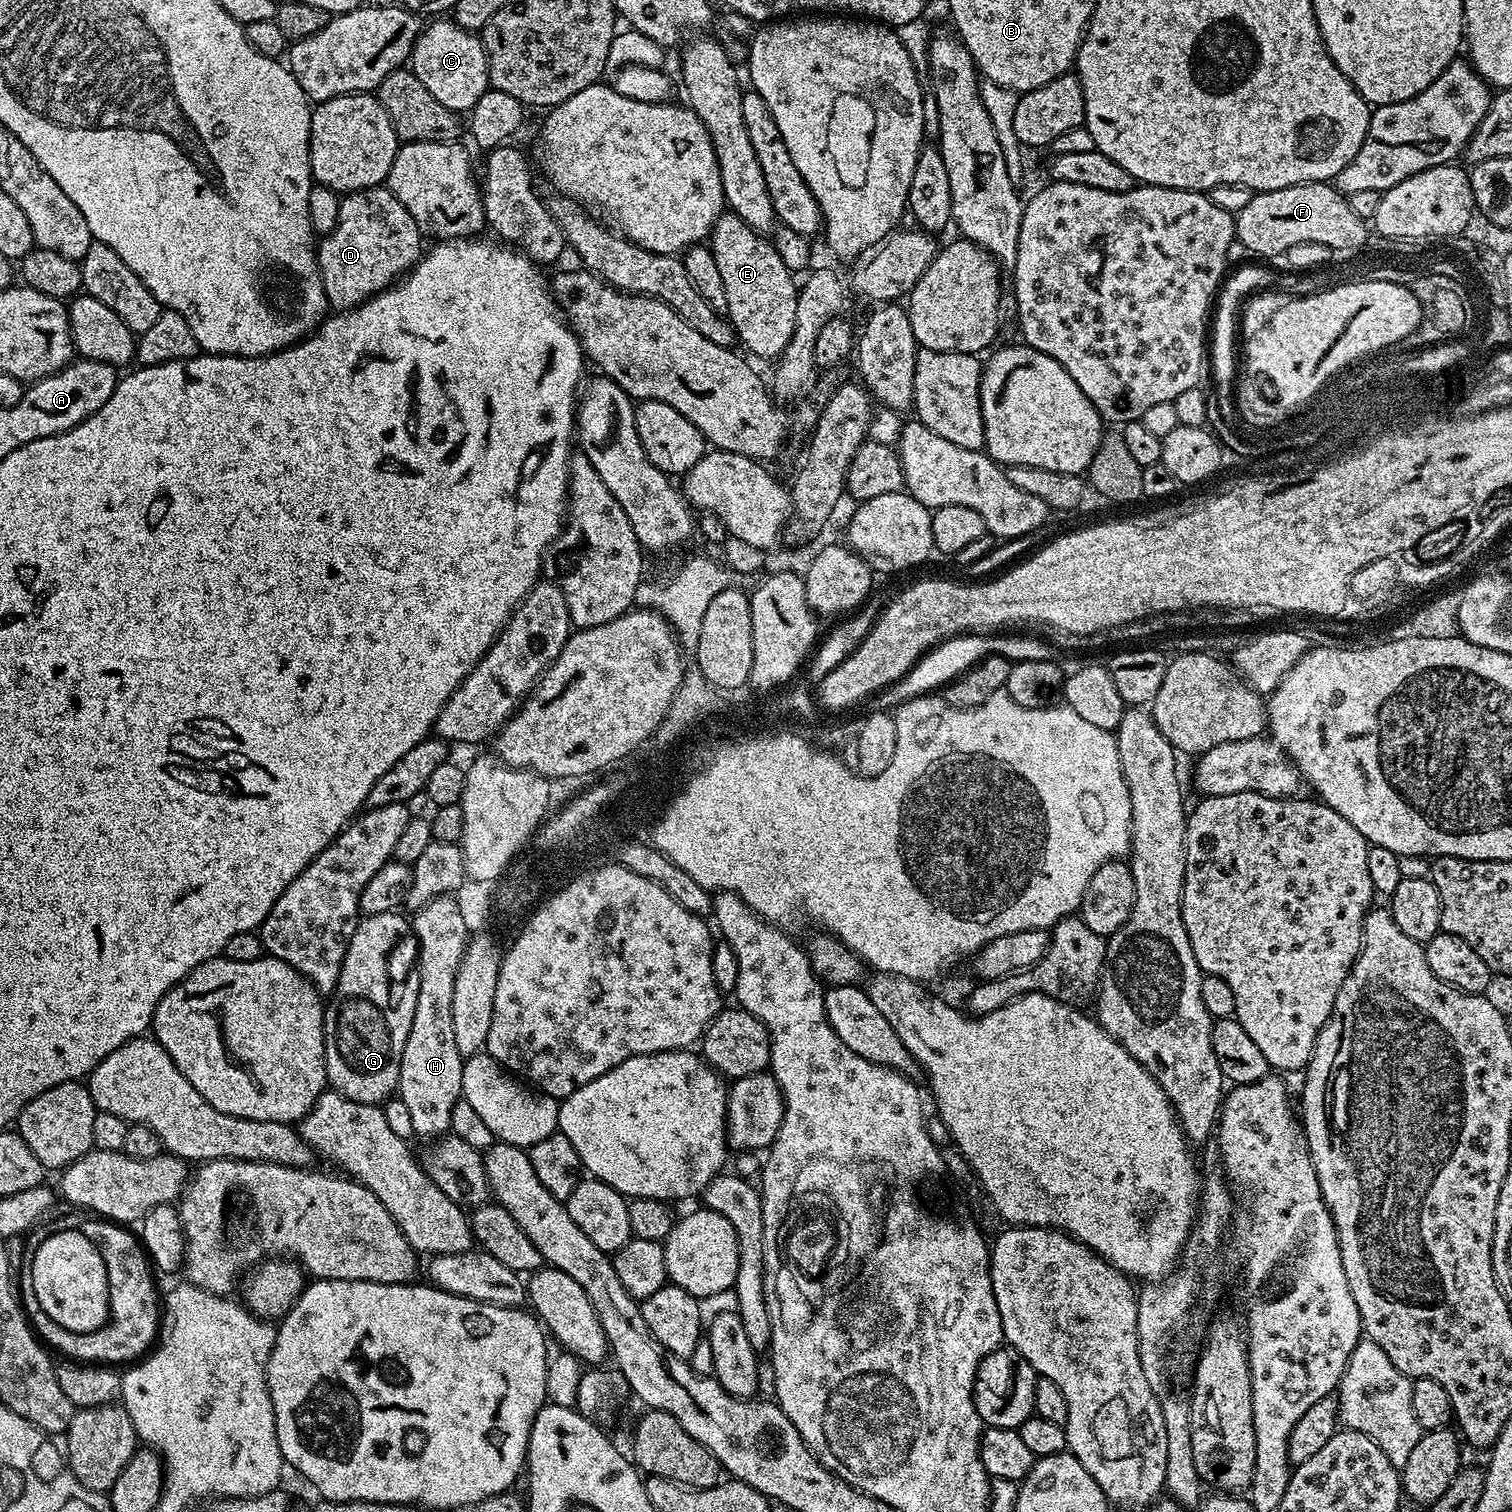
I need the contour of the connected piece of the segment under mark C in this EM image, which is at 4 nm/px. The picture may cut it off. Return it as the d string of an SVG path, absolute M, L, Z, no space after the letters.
M451 19L435 20L438 21L430 25L427 23L421 29L412 47L410 70L442 106L455 112L471 111L490 88L488 58L483 41L475 33L458 27Z

